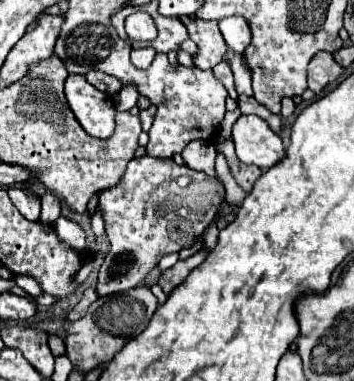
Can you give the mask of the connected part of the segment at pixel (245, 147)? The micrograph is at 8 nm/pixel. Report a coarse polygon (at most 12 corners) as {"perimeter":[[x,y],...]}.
{"perimeter":[[239,116],[233,144],[243,164],[269,170],[283,140],[259,116]]}

